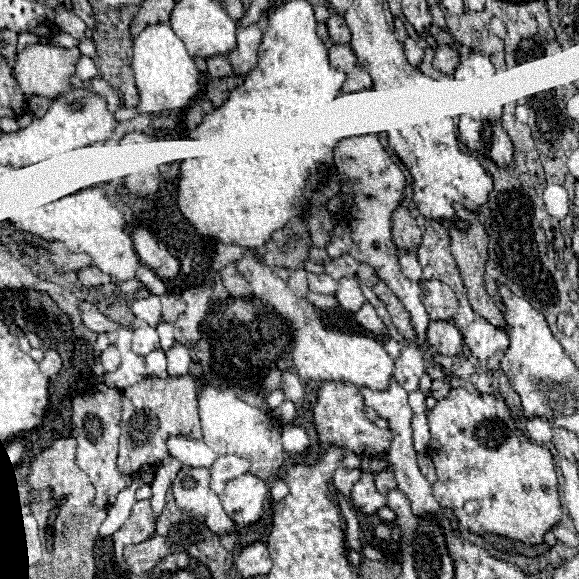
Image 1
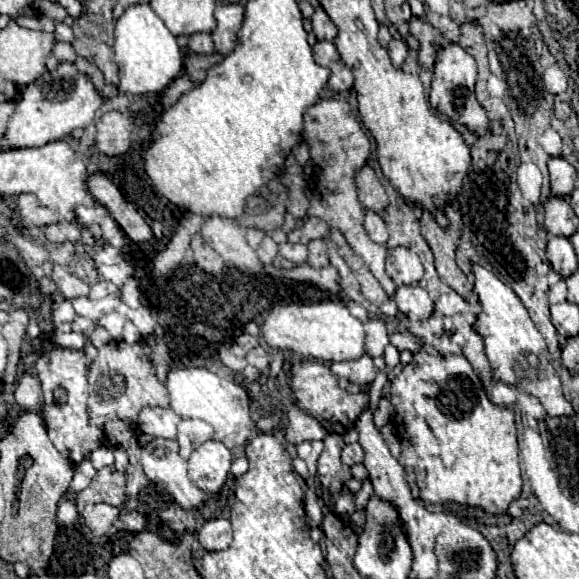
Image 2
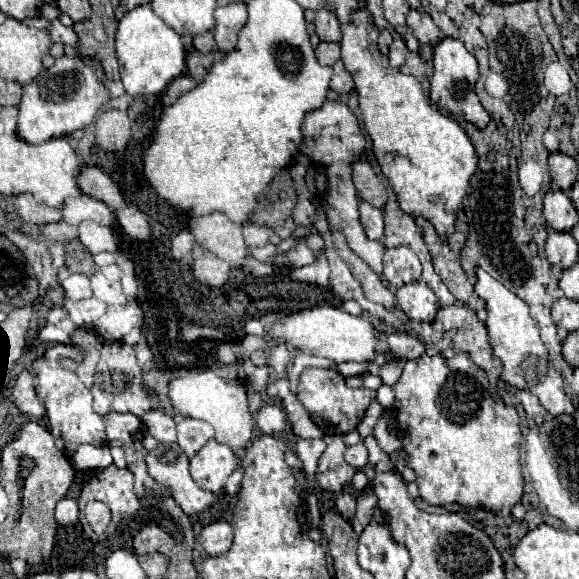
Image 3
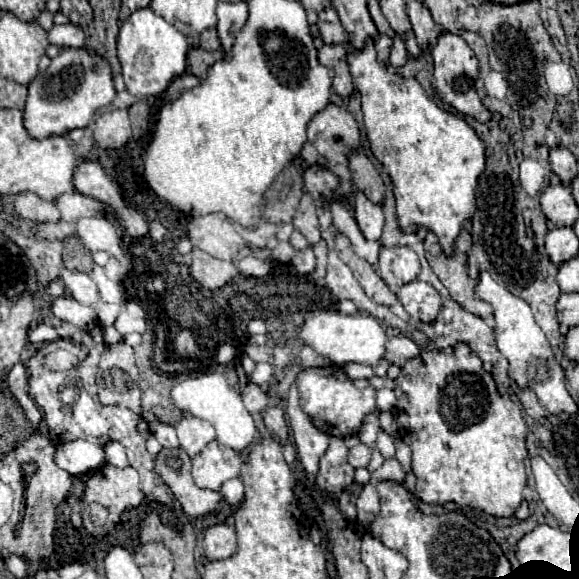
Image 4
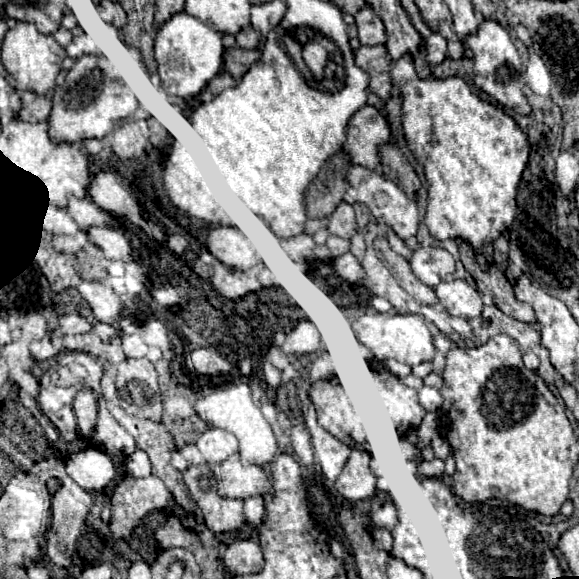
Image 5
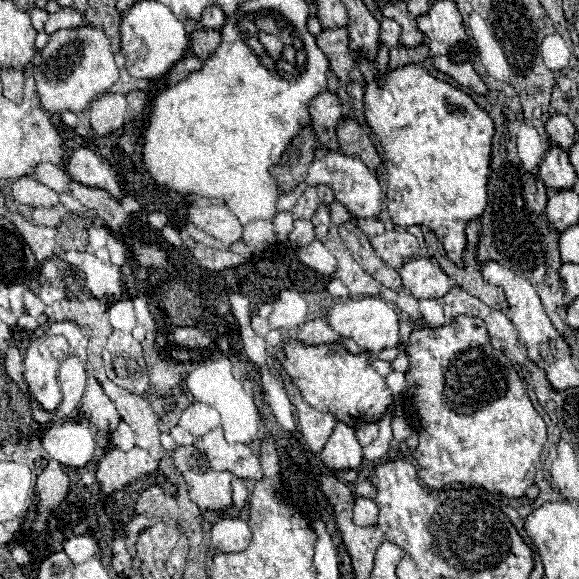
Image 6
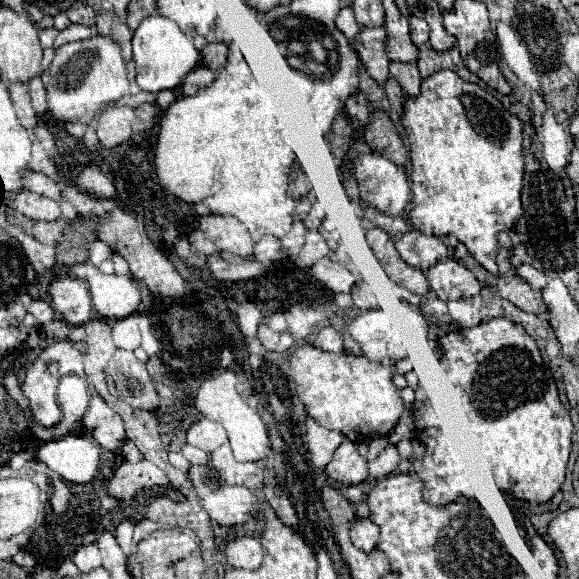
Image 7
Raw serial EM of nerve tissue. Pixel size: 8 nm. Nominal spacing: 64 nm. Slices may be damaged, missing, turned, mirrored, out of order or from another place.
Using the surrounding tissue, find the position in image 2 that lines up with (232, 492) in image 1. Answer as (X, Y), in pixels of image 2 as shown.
(196, 459)

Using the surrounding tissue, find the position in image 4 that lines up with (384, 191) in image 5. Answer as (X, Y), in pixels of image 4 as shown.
(348, 191)

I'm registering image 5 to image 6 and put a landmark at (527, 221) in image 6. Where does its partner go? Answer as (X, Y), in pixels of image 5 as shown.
(561, 242)

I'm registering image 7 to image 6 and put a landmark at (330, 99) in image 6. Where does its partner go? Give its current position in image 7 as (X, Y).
(363, 98)

